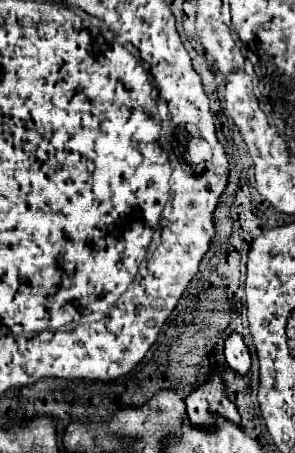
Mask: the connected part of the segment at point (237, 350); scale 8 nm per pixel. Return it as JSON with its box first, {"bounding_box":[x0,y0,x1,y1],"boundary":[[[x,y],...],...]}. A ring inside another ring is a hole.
{"bounding_box":[224,332,250,376],"boundary":[[[232,332],[226,340],[226,348],[224,348],[224,356],[226,356],[226,364],[230,370],[234,370],[240,376],[246,376],[250,372],[250,354],[248,348],[242,340],[240,334]]]}

